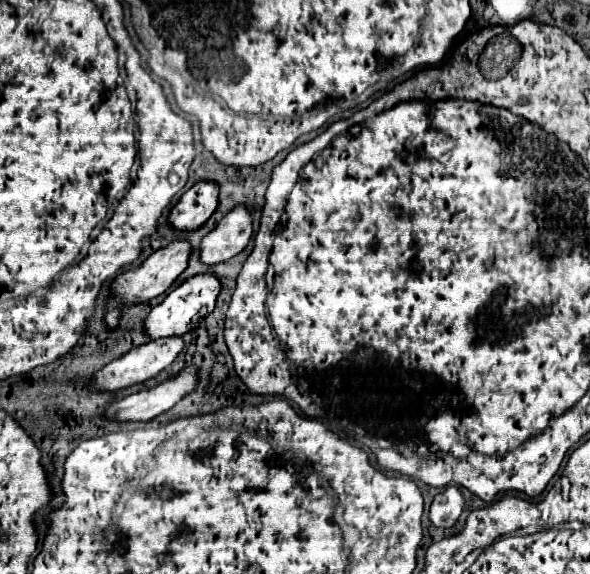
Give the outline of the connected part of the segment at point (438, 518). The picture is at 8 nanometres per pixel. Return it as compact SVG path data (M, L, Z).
M448 486L444 488L444 492L434 496L434 502L430 506L430 520L434 526L452 528L462 510L464 510L462 492L458 490L458 486Z

